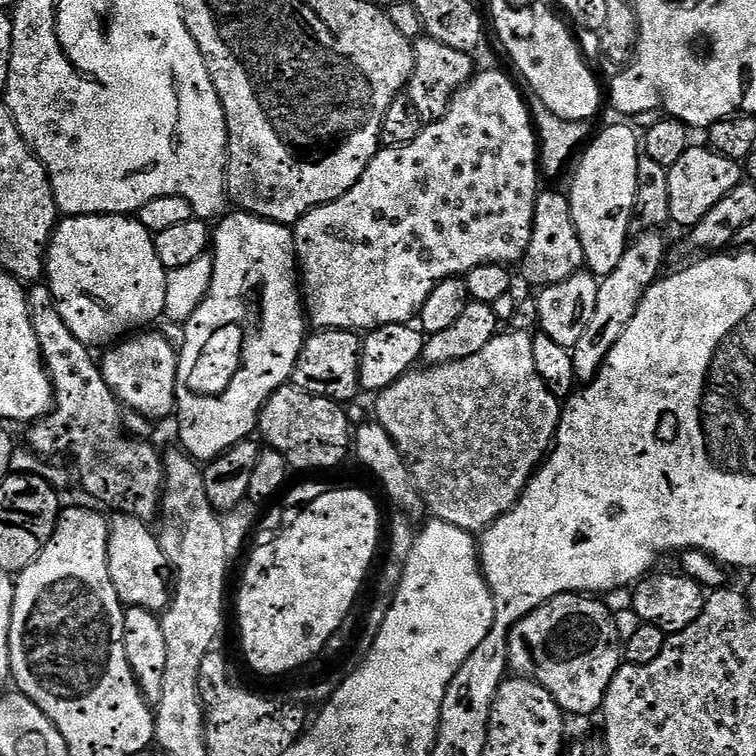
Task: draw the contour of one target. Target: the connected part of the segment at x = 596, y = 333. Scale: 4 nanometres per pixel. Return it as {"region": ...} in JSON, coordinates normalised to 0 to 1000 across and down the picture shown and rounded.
{"region":[[[864,304],[856,310],[847,310],[832,321],[829,331],[823,336],[823,347],[812,352],[806,365],[794,370],[791,401],[786,403],[786,417],[775,430],[770,447],[754,463],[759,479],[759,495],[763,504],[782,505],[794,493],[794,485],[802,479],[812,455],[833,431],[833,421],[844,410],[854,384],[874,364],[873,353],[878,349],[878,311],[873,304]]]}

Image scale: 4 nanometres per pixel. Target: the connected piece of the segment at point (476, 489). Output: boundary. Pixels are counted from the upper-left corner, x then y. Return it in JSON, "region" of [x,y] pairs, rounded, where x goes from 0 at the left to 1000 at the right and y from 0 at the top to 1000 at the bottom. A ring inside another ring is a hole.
{"region":[[[679,437],[663,438],[639,460],[632,468],[623,474],[611,474],[606,479],[590,479],[589,481],[573,481],[570,484],[556,484],[537,493],[526,505],[521,505],[513,513],[508,513],[496,525],[497,550],[496,560],[504,561],[516,574],[516,579],[526,590],[526,595],[534,603],[534,612],[540,616],[540,624],[545,628],[545,639],[556,653],[560,671],[571,676],[570,681],[585,690],[595,690],[611,701],[626,706],[634,706],[642,698],[647,698],[664,680],[669,680],[680,668],[688,663],[688,655],[698,644],[698,638],[708,627],[709,620],[720,612],[735,579],[735,570],[741,562],[742,530],[725,515],[722,505],[712,495],[712,484],[706,479],[705,440],[684,439]]]}

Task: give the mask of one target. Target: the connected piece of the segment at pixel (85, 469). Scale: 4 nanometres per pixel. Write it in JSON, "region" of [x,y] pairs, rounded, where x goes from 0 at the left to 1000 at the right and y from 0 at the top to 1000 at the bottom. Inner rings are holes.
{"region":[[[44,374],[36,389],[42,430],[50,442],[58,485],[69,501],[71,520],[71,542],[38,565],[42,567],[37,571],[36,591],[53,606],[91,603],[106,628],[107,643],[124,660],[144,667],[149,679],[192,690],[205,689],[213,681],[212,664],[217,660],[216,602],[196,587],[201,585],[176,579],[167,570],[161,534],[146,511],[140,511],[128,472],[93,442],[62,374]]]}

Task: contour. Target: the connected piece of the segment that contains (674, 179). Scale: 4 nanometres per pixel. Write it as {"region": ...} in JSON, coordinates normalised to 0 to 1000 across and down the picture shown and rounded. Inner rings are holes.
{"region":[[[910,194],[907,204],[902,204],[902,209],[897,209],[897,214],[892,214],[892,220],[884,224],[888,295],[901,296],[905,304],[915,303],[926,295],[981,239],[981,222],[975,213],[942,200],[940,194],[921,194]]]}

